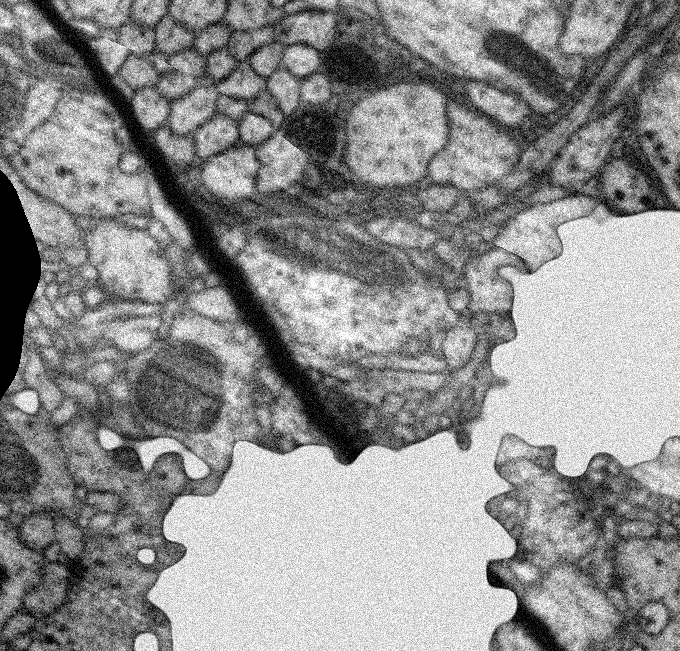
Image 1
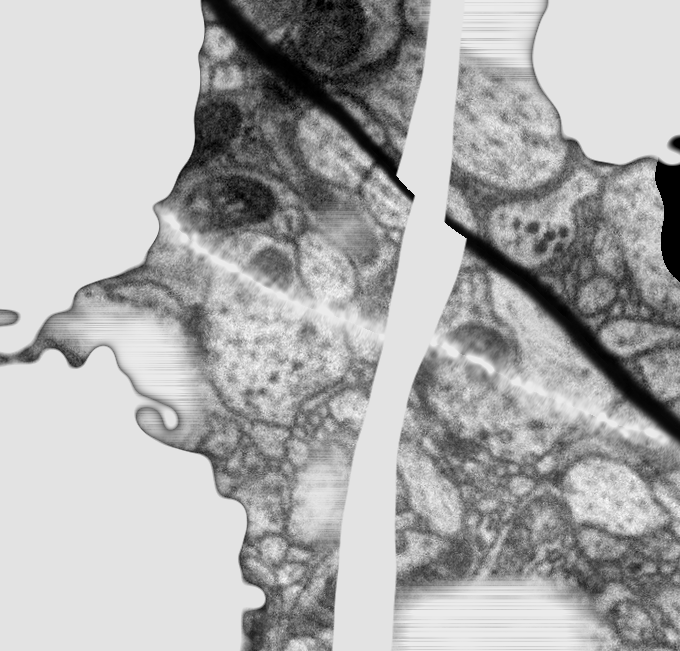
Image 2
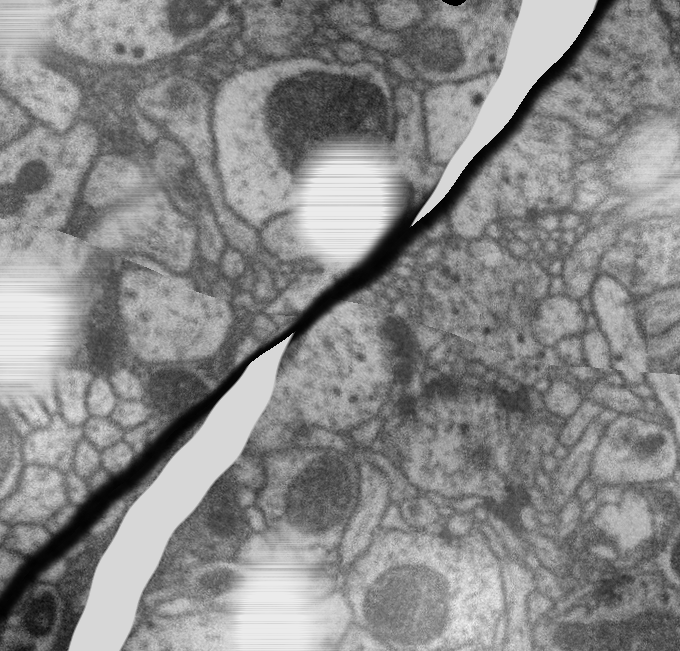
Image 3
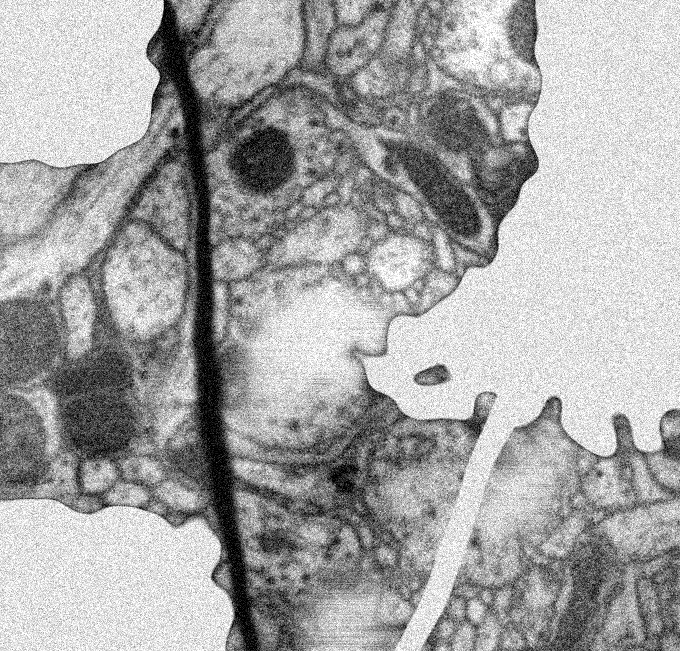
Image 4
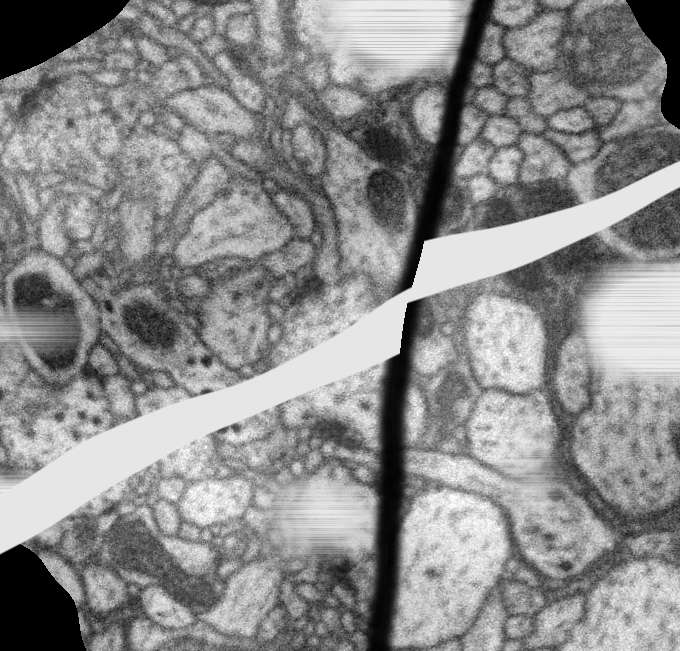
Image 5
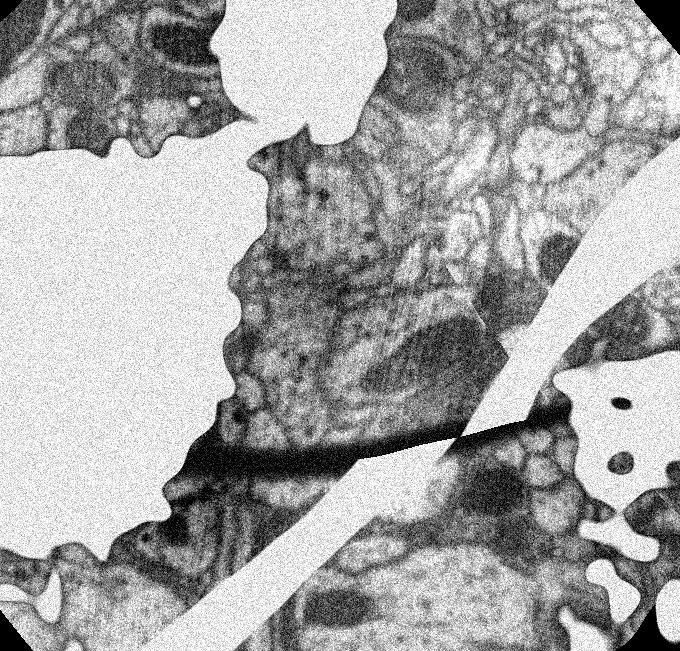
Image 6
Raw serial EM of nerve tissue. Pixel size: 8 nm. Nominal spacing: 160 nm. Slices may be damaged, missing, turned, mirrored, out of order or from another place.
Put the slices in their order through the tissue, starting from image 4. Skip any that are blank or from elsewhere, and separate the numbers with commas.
4, 2, 5, 6, 1, 3

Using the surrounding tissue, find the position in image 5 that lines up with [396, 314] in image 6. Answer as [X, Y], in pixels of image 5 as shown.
[346, 250]

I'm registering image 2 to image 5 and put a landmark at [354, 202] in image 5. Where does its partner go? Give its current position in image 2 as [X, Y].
[154, 265]

